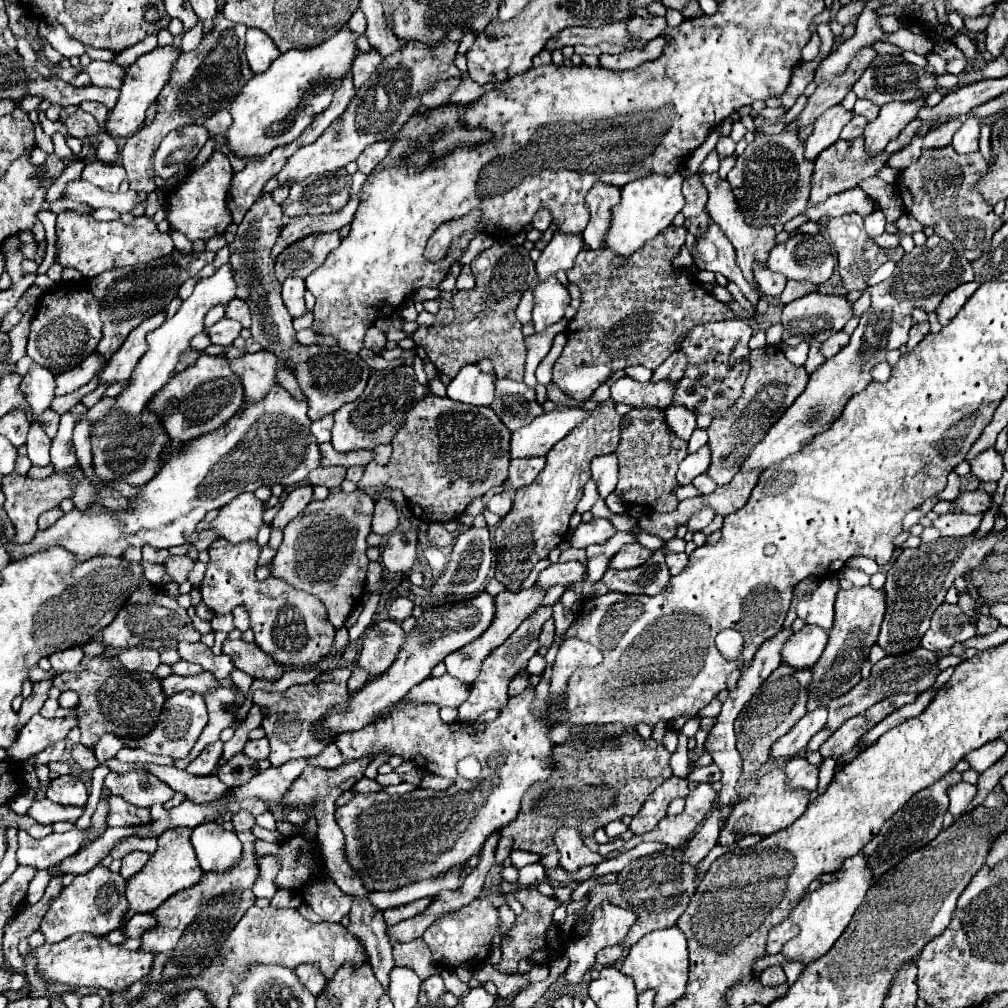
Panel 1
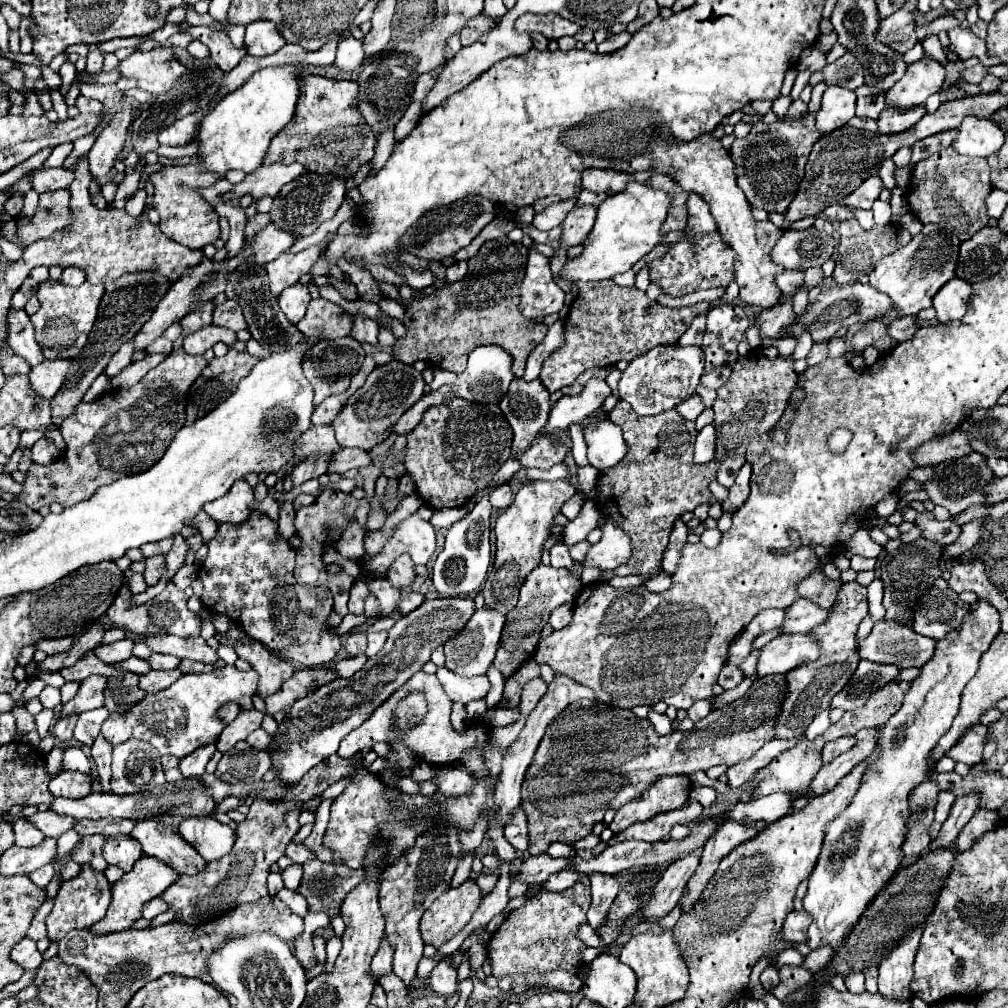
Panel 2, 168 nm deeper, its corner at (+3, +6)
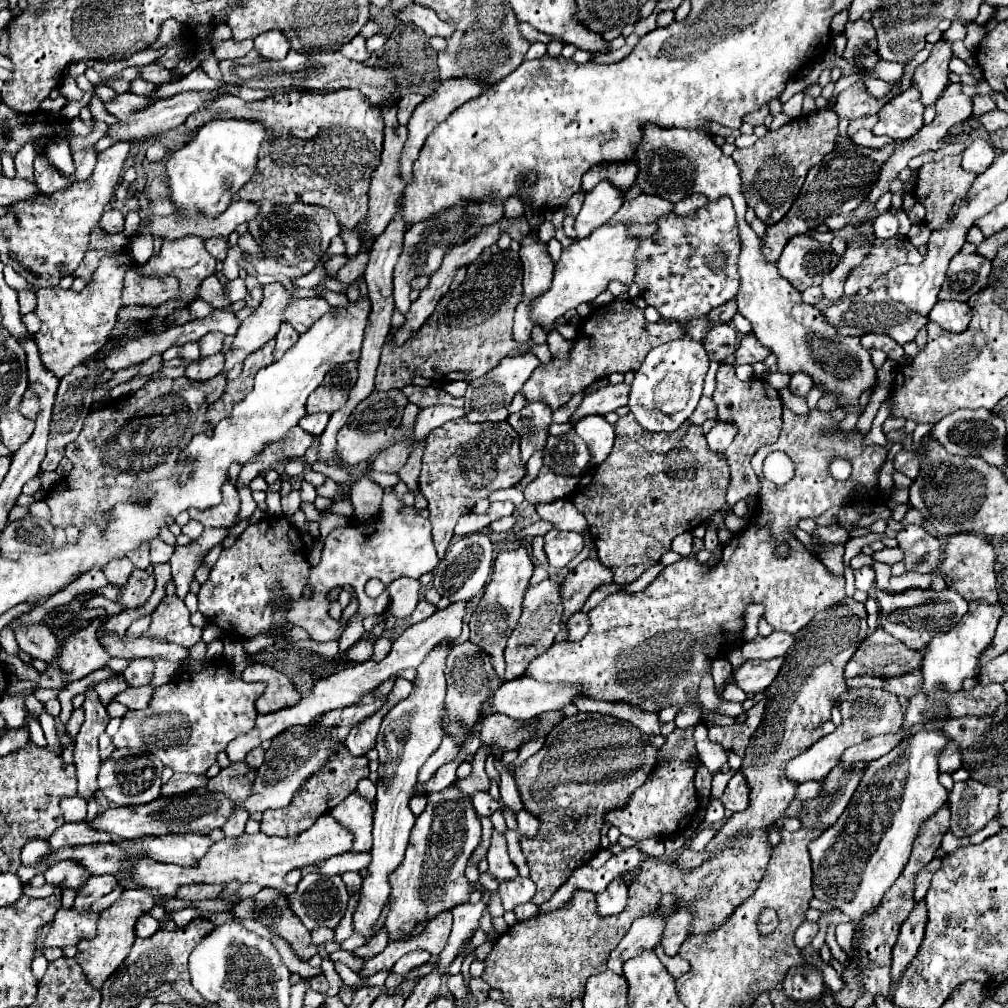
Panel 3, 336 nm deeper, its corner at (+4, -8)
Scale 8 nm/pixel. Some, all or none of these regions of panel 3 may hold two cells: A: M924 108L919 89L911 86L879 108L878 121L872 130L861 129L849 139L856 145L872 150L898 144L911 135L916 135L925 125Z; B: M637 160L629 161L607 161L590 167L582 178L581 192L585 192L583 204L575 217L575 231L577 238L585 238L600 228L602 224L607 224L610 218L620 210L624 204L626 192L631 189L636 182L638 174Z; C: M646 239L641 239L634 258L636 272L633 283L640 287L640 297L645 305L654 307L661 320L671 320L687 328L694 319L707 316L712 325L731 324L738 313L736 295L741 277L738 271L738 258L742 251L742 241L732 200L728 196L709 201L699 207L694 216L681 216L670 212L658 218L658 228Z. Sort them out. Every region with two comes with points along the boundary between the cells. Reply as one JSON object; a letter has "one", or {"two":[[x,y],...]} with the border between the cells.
{"A":{"two":[[872,130],[876,135],[886,135],[898,141]]},"B":{"two":[[585,192],[604,178],[625,192]]},"C":{"two":[[734,298],[732,297],[716,306],[706,315]]}}

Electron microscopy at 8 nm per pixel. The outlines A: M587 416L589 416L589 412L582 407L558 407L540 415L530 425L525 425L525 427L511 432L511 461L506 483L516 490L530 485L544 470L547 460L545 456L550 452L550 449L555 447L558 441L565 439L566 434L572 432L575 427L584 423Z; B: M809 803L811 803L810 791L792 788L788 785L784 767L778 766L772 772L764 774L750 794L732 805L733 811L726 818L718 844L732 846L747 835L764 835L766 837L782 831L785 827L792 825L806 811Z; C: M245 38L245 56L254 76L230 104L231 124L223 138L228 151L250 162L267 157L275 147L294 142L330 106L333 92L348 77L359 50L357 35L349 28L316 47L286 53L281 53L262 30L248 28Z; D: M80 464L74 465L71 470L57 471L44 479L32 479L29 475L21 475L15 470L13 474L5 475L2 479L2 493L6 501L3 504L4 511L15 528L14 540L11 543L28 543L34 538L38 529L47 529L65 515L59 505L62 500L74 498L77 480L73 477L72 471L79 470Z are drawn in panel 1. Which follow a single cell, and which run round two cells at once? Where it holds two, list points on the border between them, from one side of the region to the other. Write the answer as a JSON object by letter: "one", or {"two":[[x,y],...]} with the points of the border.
{"A":{"two":[[544,456],[536,455],[533,457],[516,457],[511,459]]},"B":"one","C":{"two":[[281,54],[265,70],[254,74]]},"D":{"two":[[58,507],[55,506],[44,510],[37,517],[36,523],[39,528]]}}

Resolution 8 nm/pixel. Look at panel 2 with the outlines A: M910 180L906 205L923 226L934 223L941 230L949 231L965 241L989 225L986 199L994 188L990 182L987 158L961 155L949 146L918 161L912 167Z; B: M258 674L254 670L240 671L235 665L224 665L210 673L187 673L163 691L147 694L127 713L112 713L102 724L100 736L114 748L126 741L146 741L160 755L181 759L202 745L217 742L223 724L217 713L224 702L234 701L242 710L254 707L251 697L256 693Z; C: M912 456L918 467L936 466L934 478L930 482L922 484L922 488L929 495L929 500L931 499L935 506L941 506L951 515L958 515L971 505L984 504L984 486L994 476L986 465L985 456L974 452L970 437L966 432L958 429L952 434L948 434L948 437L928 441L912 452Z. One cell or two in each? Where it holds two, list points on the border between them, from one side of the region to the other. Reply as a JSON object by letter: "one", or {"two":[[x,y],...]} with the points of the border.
{"A":"one","B":"one","C":{"two":[[973,452],[958,459],[943,460],[935,465]]}}

